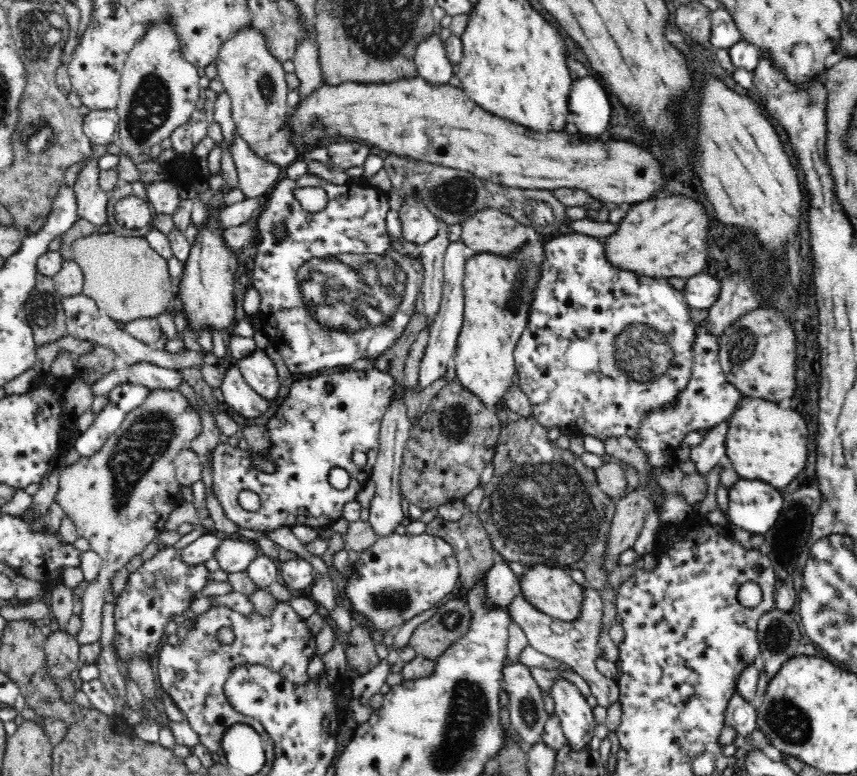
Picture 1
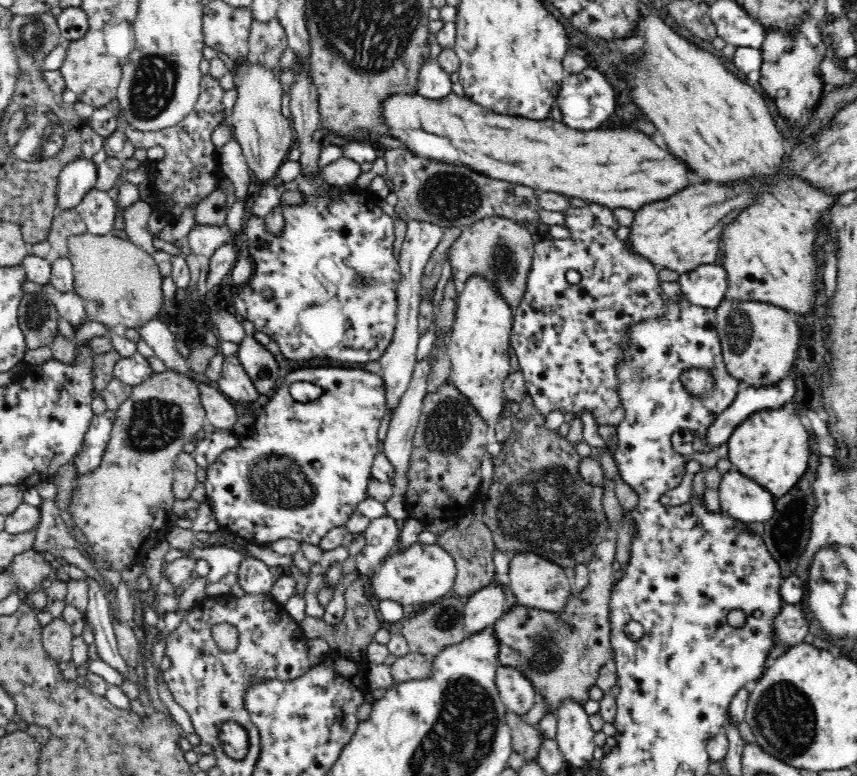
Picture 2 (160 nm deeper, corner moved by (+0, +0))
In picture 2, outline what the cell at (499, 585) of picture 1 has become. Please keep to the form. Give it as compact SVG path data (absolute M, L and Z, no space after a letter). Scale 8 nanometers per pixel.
M492 582L465 599L466 637L492 627L504 610L504 592Z

